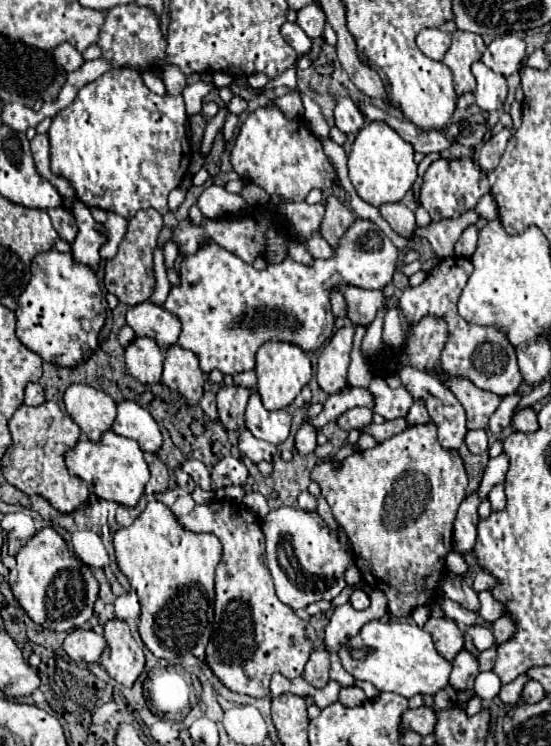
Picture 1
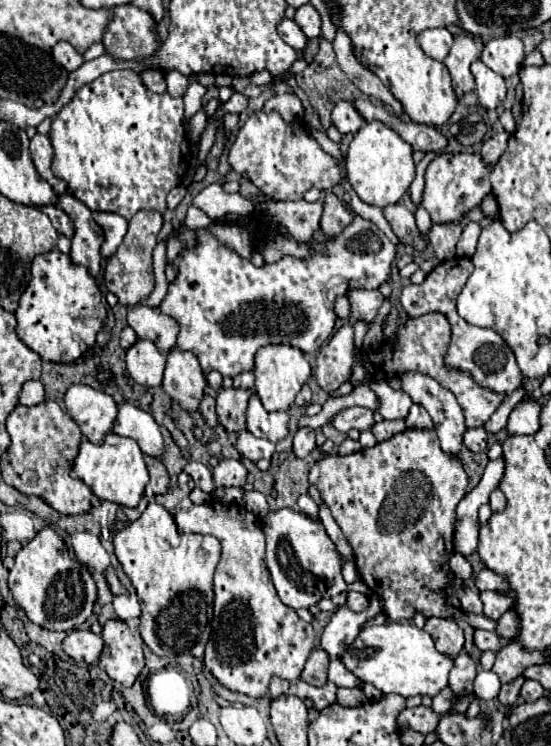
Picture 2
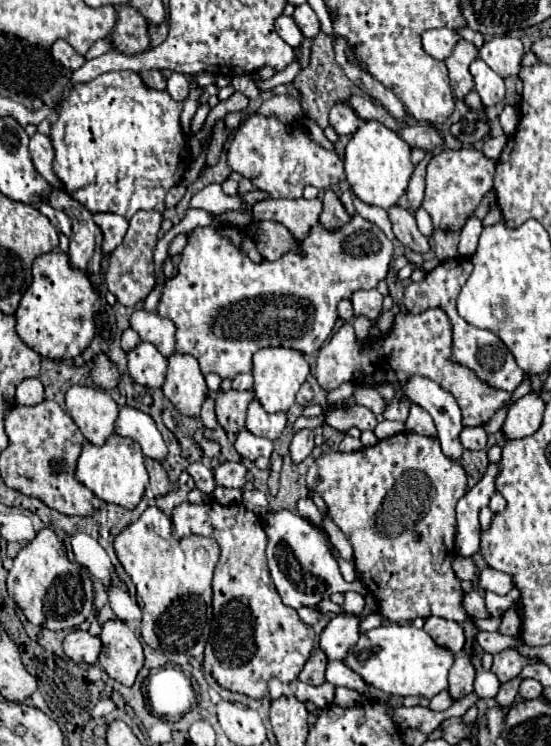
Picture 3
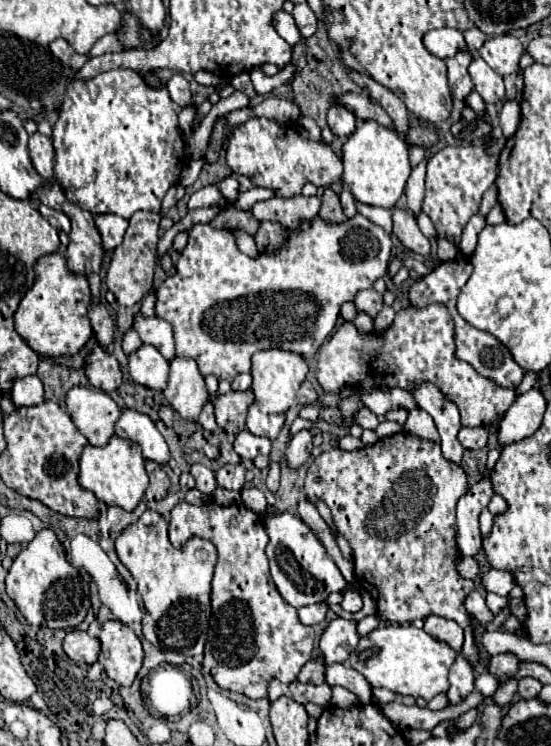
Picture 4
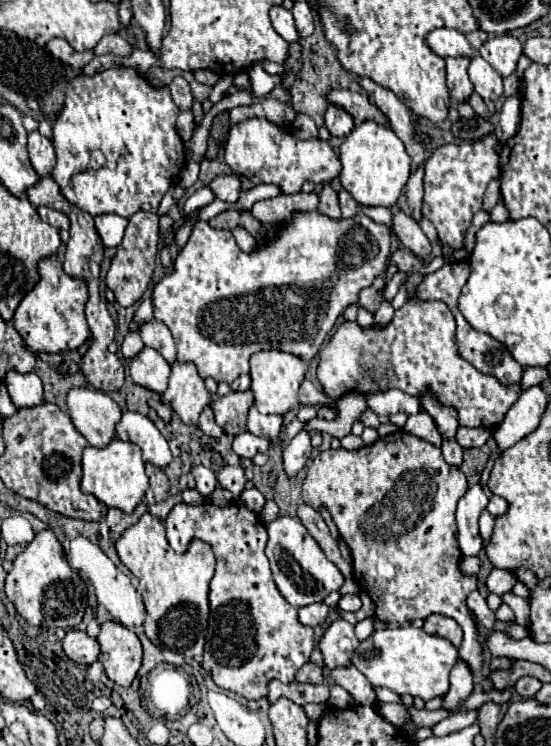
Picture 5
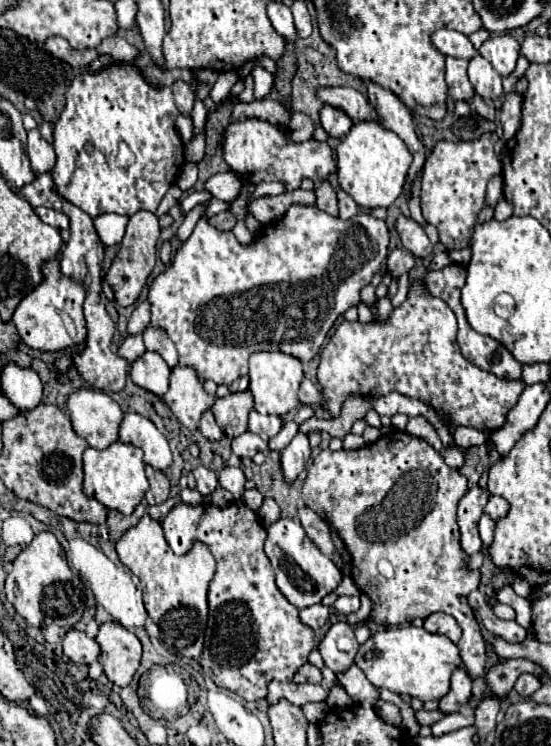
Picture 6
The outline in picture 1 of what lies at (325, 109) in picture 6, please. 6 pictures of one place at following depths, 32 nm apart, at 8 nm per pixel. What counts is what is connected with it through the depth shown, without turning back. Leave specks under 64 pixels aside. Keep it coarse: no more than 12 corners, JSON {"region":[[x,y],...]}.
{"region":[[352,98],[338,100],[334,124],[356,134],[366,118]]}

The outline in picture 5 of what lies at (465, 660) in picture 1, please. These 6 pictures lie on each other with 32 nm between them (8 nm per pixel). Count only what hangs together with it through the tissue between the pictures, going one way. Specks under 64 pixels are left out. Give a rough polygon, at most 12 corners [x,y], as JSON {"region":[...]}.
{"region":[[460,660],[442,708],[458,710],[472,692],[472,672]]}

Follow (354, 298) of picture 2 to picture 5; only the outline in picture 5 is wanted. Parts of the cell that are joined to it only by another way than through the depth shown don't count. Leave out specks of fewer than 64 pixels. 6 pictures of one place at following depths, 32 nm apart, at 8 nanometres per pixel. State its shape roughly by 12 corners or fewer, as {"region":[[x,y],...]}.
{"region":[[372,286],[360,290],[358,306],[372,314],[378,310],[382,296]]}

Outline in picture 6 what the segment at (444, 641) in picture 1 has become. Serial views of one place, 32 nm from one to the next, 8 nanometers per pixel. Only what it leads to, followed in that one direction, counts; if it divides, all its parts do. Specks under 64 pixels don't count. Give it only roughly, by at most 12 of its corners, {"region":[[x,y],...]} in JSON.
{"region":[[444,612],[430,614],[424,630],[444,634],[452,642],[462,636],[458,622]]}

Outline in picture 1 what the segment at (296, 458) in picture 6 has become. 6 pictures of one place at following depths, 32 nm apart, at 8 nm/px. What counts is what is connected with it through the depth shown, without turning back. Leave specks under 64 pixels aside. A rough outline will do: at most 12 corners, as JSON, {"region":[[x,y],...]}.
{"region":[[302,424],[294,446],[300,454],[314,452],[316,428]]}

